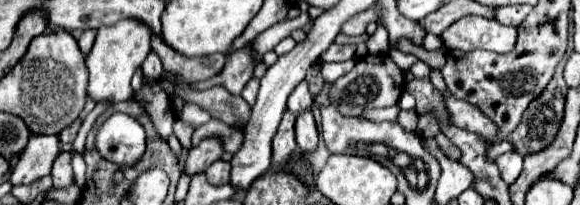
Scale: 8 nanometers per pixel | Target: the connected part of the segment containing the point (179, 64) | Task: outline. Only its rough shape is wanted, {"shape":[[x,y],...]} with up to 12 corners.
{"shape":[[159,35],[151,47],[163,69],[189,83],[217,75],[225,55],[183,57],[163,45]]}

